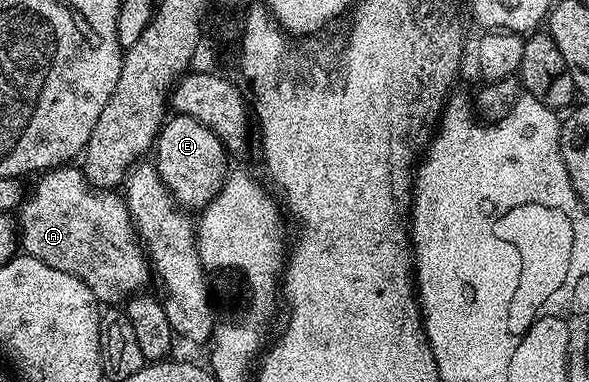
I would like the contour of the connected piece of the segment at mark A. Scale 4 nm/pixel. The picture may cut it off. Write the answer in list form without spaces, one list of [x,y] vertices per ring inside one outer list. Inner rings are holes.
[[[64,163],[48,169],[38,178],[35,193],[28,192],[17,209],[17,237],[26,256],[41,259],[57,271],[65,271],[81,279],[93,291],[100,303],[123,303],[127,298],[148,288],[147,280],[152,280],[153,270],[147,260],[143,242],[135,232],[127,202],[118,192],[92,187],[82,168]]]

